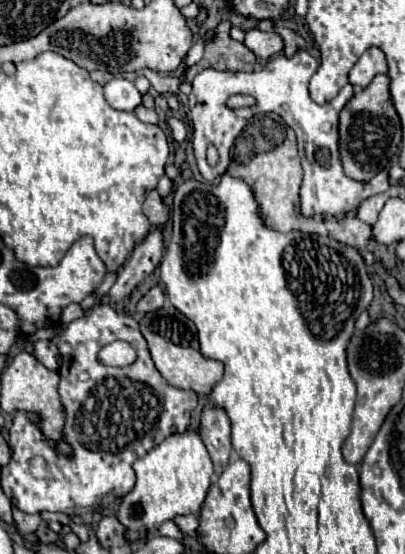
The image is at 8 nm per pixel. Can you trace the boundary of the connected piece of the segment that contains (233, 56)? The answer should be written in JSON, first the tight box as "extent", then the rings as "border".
{"extent":[194,21,256,71],"border":[[[222,21],[216,27],[216,37],[206,45],[202,61],[194,69],[218,69],[218,71],[252,71],[256,57],[244,43],[238,43],[230,37],[232,23]]]}

